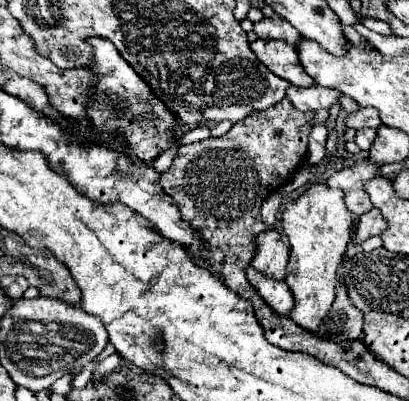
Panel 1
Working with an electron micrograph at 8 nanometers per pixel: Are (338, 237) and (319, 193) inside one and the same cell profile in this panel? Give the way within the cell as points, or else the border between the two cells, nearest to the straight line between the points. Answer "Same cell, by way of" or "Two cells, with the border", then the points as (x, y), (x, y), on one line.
Same cell, by way of (332, 213)

